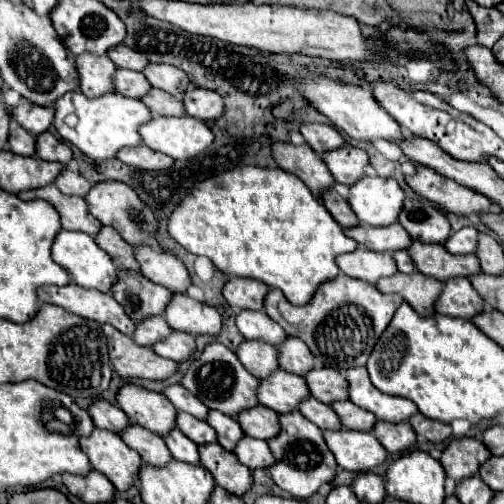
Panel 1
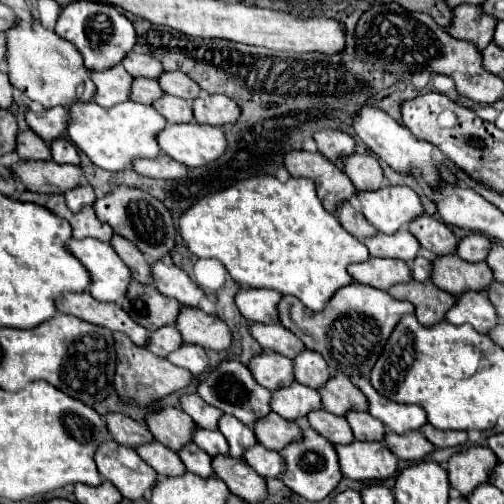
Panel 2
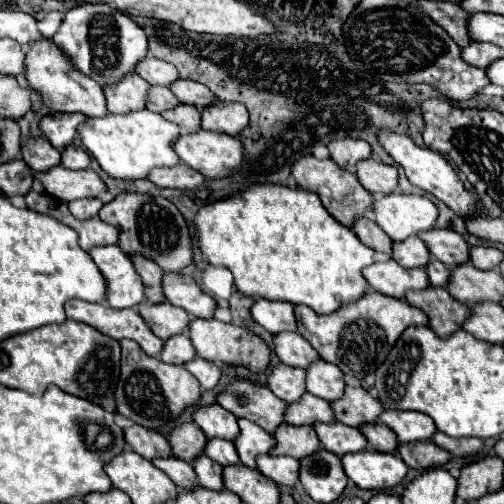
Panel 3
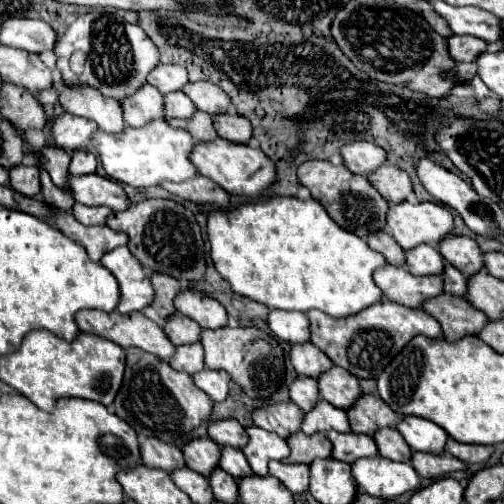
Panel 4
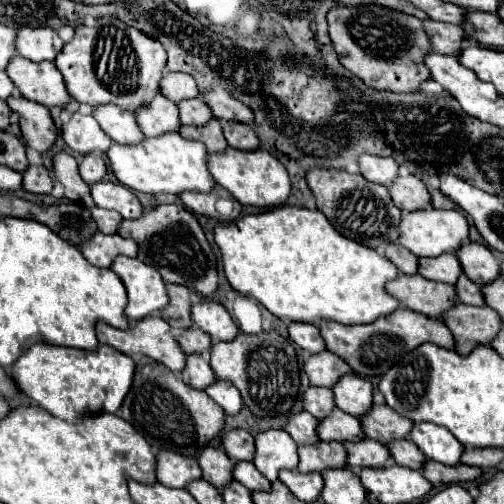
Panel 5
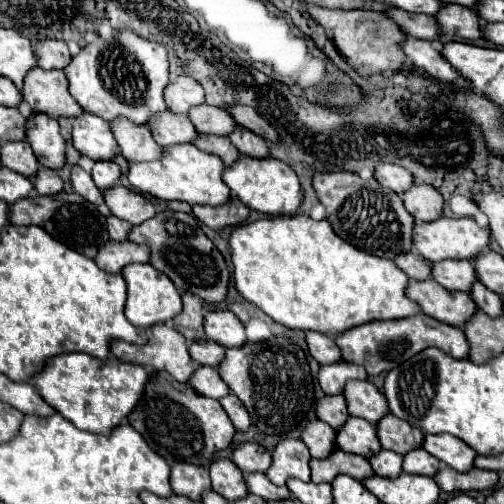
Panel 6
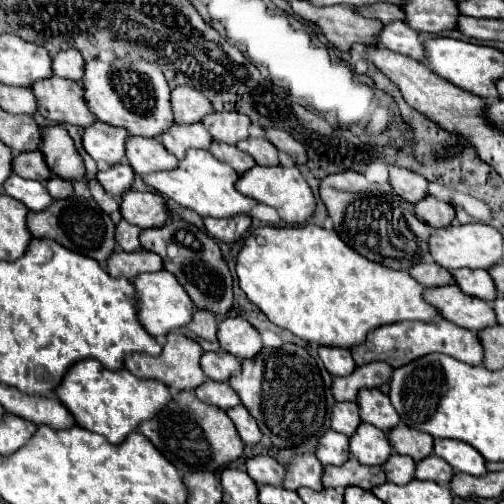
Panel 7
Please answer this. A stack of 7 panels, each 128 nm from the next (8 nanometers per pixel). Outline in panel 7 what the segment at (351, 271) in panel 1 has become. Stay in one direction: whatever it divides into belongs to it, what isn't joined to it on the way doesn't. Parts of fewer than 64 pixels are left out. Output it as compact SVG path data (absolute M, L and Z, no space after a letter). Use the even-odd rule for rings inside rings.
M454 284L426 288L424 300L432 304L442 318L472 332L480 332L482 328L496 324L494 308L486 300L466 296Z

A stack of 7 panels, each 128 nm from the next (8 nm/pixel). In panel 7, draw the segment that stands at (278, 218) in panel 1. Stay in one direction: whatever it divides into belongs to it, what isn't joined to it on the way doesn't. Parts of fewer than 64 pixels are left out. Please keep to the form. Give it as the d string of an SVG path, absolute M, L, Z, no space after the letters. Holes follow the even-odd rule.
M316 224L304 226L262 226L256 228L248 238L244 238L242 248L236 258L238 286L256 304L270 322L292 334L316 342L322 346L352 348L364 342L366 334L378 326L402 322L402 320L434 320L438 316L436 308L428 306L422 298L422 286L408 274L384 268L382 264L370 262L352 248L348 248L334 230L324 230Z

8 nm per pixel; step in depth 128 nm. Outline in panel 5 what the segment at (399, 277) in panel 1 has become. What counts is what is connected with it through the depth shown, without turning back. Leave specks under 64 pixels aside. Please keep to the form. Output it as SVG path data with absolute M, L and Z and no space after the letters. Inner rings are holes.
M456 302L450 310L446 310L442 314L442 320L456 340L454 350L462 356L480 344L490 344L490 340L502 328L502 322L492 308L468 306L462 302Z

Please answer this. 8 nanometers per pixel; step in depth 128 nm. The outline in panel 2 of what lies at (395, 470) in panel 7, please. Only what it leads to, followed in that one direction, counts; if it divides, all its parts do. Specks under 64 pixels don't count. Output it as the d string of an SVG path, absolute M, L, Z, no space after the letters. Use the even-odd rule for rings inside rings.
M320 408L316 412L310 412L306 418L308 418L310 426L318 434L328 438L332 444L348 444L354 440L352 430L348 428L348 422L344 416L336 416L336 414L330 414Z

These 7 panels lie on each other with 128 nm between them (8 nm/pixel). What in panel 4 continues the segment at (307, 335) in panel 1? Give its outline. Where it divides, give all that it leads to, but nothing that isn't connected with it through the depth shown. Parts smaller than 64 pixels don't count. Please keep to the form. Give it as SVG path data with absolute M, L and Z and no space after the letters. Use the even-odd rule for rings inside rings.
M390 300L372 304L372 308L358 312L356 316L346 316L344 320L336 320L320 310L312 310L306 316L310 320L310 342L318 346L332 360L332 364L346 368L358 378L378 378L378 374L390 364L392 356L396 356L408 340L412 340L412 336L442 336L440 324L422 308L406 308Z

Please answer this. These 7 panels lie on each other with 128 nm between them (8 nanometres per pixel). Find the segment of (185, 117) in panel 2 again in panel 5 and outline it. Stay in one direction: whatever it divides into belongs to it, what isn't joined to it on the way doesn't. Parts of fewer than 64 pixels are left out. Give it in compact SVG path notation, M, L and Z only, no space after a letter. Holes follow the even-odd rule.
M212 118L208 124L196 128L196 126L180 126L180 136L190 138L190 140L200 140L208 152L224 152L226 150L226 140L220 128L220 122L216 118Z

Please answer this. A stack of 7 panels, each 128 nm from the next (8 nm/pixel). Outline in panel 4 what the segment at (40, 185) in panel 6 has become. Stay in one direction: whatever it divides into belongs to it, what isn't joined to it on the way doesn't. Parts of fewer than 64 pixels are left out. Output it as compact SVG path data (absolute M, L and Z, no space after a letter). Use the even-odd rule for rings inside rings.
M18 164L16 168L8 170L8 186L24 196L36 196L40 194L40 170L38 166L24 166Z

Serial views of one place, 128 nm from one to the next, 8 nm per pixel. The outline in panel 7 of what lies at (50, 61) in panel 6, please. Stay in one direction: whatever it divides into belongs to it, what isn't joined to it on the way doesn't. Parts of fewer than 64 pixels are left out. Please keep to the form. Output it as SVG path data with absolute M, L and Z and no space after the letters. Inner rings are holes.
M74 48L54 52L52 54L52 72L54 72L54 76L70 78L70 80L78 82L84 74L84 58Z

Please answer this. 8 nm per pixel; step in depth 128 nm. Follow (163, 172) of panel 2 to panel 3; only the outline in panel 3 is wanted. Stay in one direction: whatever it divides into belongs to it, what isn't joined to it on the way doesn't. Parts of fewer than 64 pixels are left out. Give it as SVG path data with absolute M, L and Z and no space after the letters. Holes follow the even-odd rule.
M178 164L176 168L156 168L152 174L148 174L148 180L154 182L160 188L180 188L180 190L192 190L200 188L204 182L204 176L186 164Z

